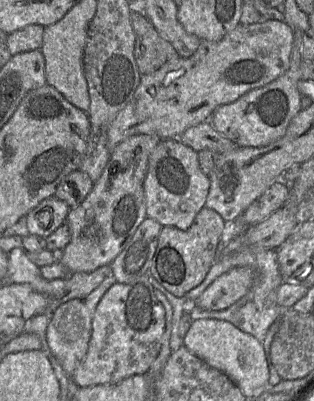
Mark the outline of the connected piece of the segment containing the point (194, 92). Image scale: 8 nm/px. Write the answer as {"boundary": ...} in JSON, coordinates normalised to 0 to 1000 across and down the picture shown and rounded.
{"boundary":[[[850,50],[774,65],[758,62],[688,105],[640,102],[621,132],[599,145],[554,145],[497,177],[449,187],[427,237],[373,284],[341,329],[350,379],[414,339],[481,334],[522,347],[567,347],[602,317],[659,302],[701,264],[755,249],[783,229],[850,212],[924,167],[936,122],[939,77],[904,52]]]}

